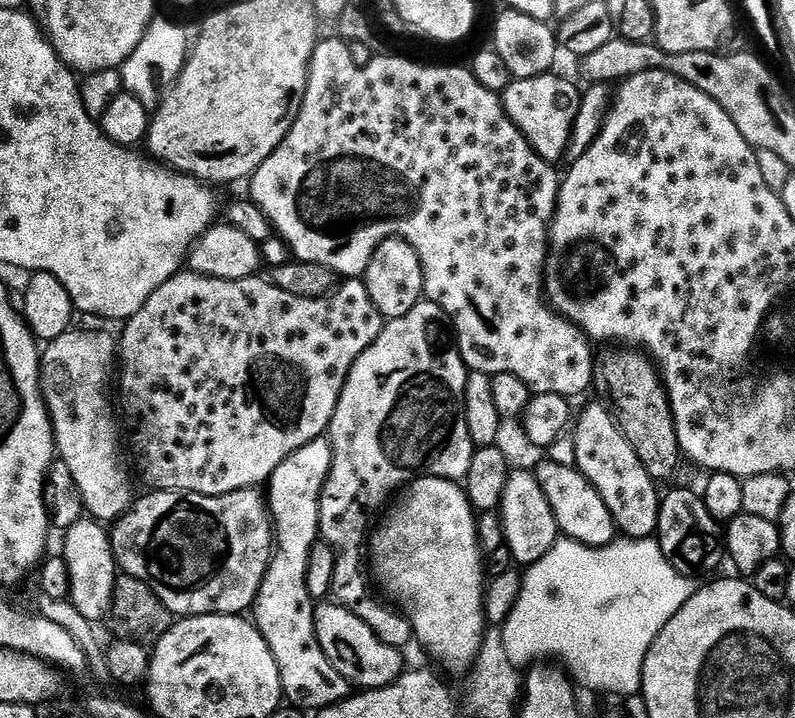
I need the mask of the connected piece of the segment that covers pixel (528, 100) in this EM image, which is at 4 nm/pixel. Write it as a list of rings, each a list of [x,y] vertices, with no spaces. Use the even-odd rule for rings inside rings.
[[[545,74],[526,78],[525,80],[513,79],[512,85],[502,93],[504,112],[518,126],[518,130],[528,139],[530,146],[538,155],[549,162],[564,160],[568,154],[568,143],[572,141],[572,127],[576,124],[578,110],[580,109],[581,89],[576,89],[568,80],[563,80],[555,74]]]

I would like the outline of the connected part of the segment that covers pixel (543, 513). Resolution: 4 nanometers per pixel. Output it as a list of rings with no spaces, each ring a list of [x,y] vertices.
[[[513,471],[509,475],[498,510],[503,517],[504,543],[513,552],[517,565],[527,566],[538,562],[561,539],[562,533],[554,518],[554,510],[550,510],[550,502],[546,502],[542,486],[538,486],[535,471]]]

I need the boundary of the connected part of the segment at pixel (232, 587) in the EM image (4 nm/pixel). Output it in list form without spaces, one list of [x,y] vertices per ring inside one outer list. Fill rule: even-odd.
[[[243,488],[230,494],[221,496],[207,496],[206,494],[194,494],[193,492],[158,492],[155,490],[147,493],[129,512],[121,511],[117,515],[110,528],[112,537],[112,549],[119,571],[125,576],[133,576],[151,584],[153,590],[166,602],[173,617],[187,618],[190,616],[238,616],[247,613],[258,598],[258,590],[268,573],[270,563],[270,548],[268,552],[268,540],[270,544],[270,518],[263,499],[248,500],[249,489]]]

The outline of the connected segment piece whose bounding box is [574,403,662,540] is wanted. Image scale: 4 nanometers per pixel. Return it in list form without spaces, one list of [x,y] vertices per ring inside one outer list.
[[[592,404],[581,416],[579,413],[574,424],[574,464],[594,486],[603,511],[604,508],[608,511],[609,518],[624,531],[621,533],[629,540],[647,540],[655,537],[662,496],[659,491],[656,493],[657,481],[648,473],[646,466],[642,466],[609,405],[604,404]]]

